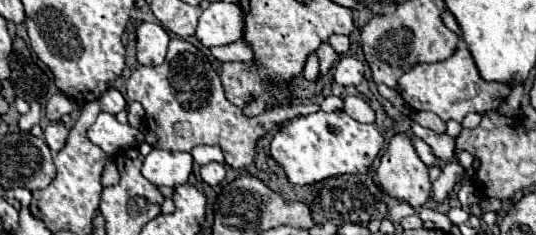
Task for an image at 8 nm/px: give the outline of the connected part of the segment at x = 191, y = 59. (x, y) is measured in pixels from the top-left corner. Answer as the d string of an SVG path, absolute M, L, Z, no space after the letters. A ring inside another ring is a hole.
M172 38L168 56L160 66L138 66L126 82L128 98L136 100L146 110L146 126L156 132L158 148L190 152L194 146L210 144L220 146L224 162L230 168L244 168L256 156L256 142L272 128L296 116L320 110L317 104L290 104L262 112L260 116L246 118L242 110L230 104L224 96L218 72L208 62L206 54L184 38Z

